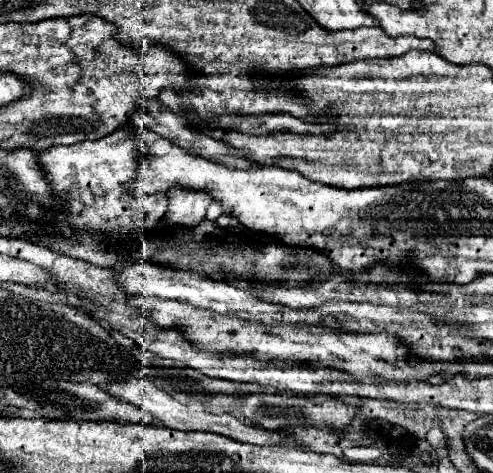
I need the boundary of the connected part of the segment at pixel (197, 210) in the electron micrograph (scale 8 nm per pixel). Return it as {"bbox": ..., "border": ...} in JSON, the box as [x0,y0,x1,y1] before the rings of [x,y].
{"bbox":[166,187,212,225],"border":[[[174,187],[166,191],[168,195],[168,211],[166,221],[172,225],[196,225],[204,219],[208,205],[212,199],[204,195],[204,191],[184,191],[184,187]]]}

